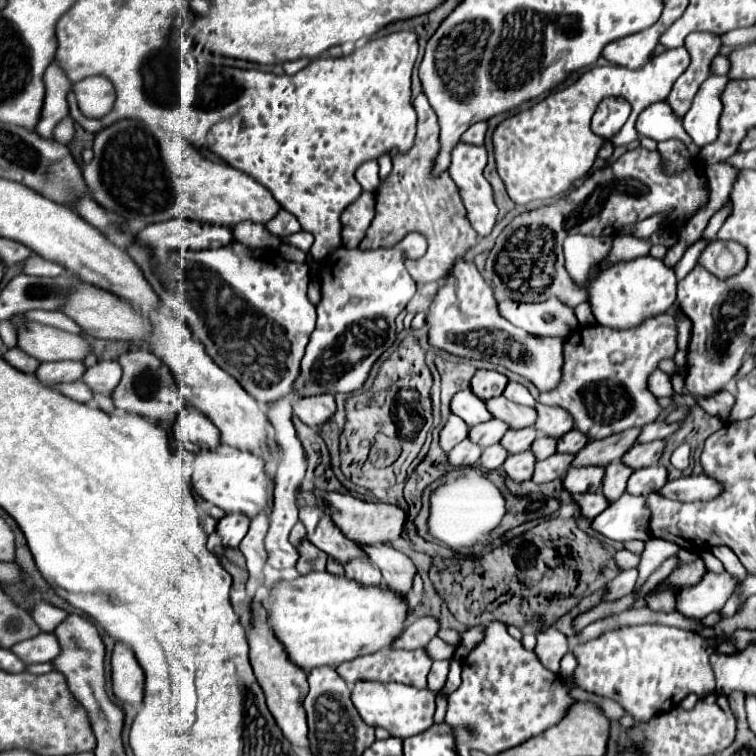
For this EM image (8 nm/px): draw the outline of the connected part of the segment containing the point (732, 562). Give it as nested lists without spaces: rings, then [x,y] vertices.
[[[715,547],[715,549],[711,549],[711,553],[713,553],[717,559],[721,559],[723,567],[727,569],[727,573],[731,573],[731,575],[735,575],[735,577],[739,579],[739,583],[737,583],[737,587],[735,587],[735,593],[741,593],[741,585],[743,585],[742,582],[747,576],[747,570],[739,558],[731,549],[727,549],[727,547]]]

